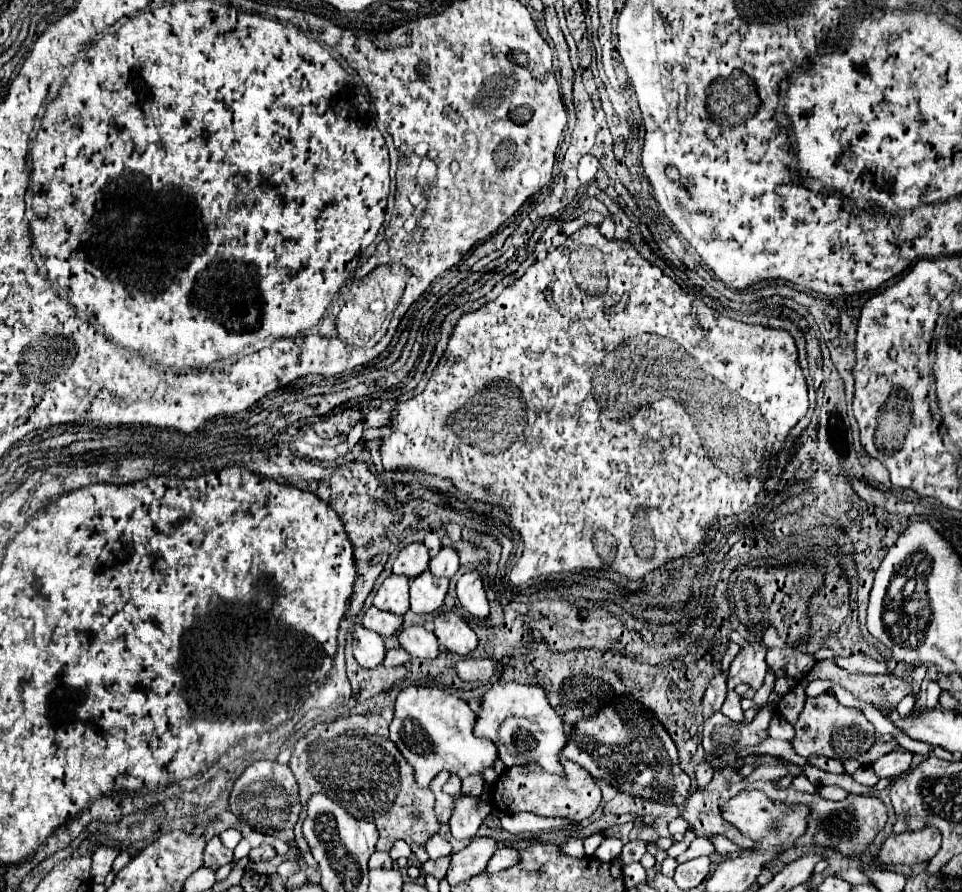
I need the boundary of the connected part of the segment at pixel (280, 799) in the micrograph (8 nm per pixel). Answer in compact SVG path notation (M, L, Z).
M252 762L232 788L230 810L240 818L240 822L252 826L258 832L280 838L284 842L294 842L294 826L300 818L302 806L298 796L298 782L292 770L278 762Z

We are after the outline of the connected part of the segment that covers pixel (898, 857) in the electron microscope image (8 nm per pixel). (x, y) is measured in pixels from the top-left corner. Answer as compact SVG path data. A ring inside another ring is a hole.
M918 830L914 834L900 834L890 836L884 840L880 848L880 862L882 864L920 864L928 862L940 850L940 832L938 830Z

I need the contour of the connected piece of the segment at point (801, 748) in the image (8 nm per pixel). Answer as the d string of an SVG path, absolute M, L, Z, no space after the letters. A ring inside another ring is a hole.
M828 690L820 696L806 698L804 710L800 712L800 718L796 722L796 736L792 738L792 746L796 754L800 754L802 758L808 758L812 754L824 754L844 762L850 758L860 758L866 750L874 746L876 740L878 740L878 734L874 726L866 720L864 712L858 708L842 706L836 700L834 692Z

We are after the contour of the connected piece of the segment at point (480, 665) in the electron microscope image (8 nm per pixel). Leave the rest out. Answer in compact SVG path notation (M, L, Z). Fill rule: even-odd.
M464 658L456 664L456 672L462 680L466 682L490 682L494 674L502 674L504 664L488 658L488 660L478 660L478 658Z

